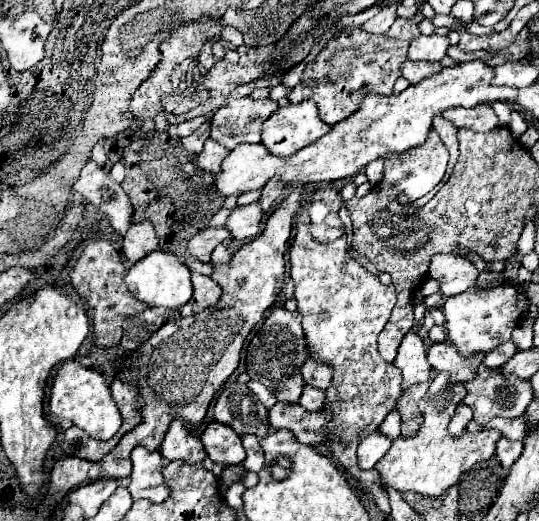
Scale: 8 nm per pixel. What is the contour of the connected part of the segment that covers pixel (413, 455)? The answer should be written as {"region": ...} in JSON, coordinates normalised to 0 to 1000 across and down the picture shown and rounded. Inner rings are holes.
{"region":[[[818,714],[807,722],[796,752],[777,772],[777,787],[785,791],[785,818],[770,841],[737,841],[722,868],[699,887],[699,902],[707,906],[707,929],[714,937],[733,937],[740,944],[781,944],[788,952],[818,952],[833,933],[840,933],[859,906],[866,906],[878,891],[907,883],[918,871],[922,845],[929,829],[859,829],[852,841],[837,837],[829,814],[837,810],[848,775],[863,764],[859,737],[837,737],[833,718]]]}

